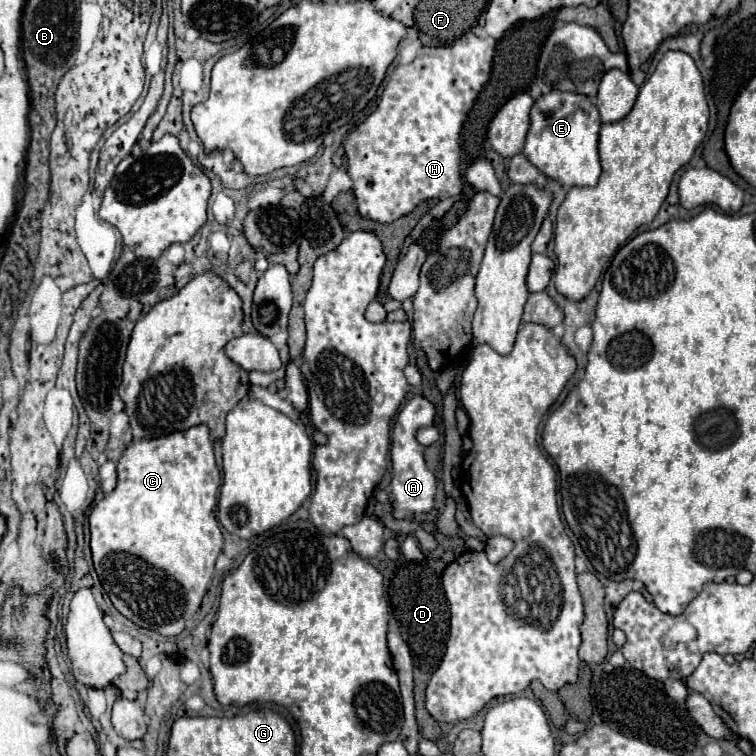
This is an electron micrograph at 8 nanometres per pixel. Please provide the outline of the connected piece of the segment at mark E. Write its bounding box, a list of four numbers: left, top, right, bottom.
[523,90,601,186]

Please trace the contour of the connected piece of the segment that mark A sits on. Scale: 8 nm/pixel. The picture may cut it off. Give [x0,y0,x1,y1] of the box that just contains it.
[391,396,435,518]

